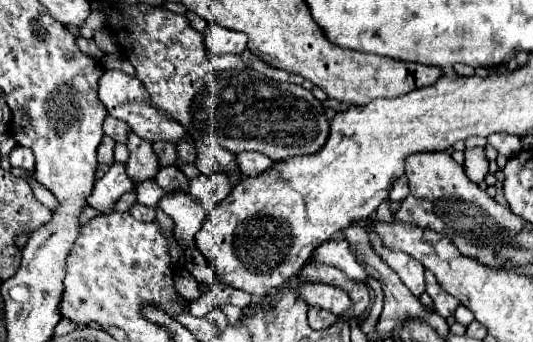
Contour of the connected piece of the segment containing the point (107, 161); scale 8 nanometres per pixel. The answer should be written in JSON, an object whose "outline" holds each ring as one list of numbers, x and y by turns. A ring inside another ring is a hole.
{"outline":[[105,135,97,149,97,159,101,165,113,165,113,147,115,147,115,141]]}

